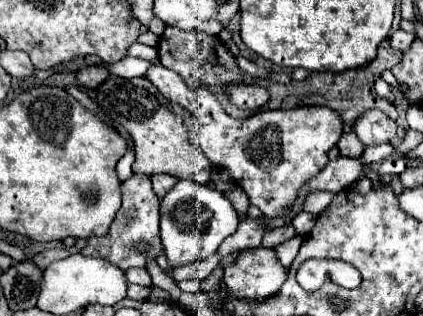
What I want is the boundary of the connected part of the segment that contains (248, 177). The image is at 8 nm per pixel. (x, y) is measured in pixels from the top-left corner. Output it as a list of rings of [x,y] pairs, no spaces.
[[[153,65],[147,79],[171,102],[187,107],[199,121],[199,130],[191,143],[205,151],[211,163],[221,165],[249,195],[251,205],[257,205],[265,217],[277,217],[293,205],[301,187],[311,181],[327,165],[327,153],[337,145],[343,133],[339,113],[329,107],[295,107],[287,111],[261,111],[247,119],[233,119],[204,87],[191,89],[181,77],[163,67]]]

